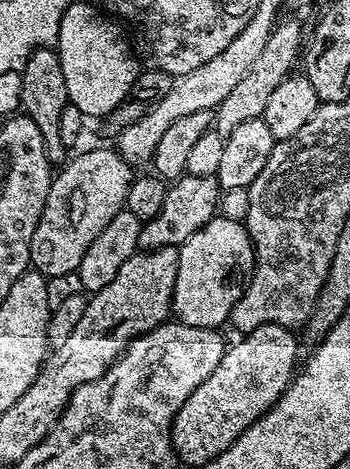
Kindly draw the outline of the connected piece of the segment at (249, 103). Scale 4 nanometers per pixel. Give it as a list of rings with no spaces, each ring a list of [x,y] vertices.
[[[279,19],[272,30],[272,34],[268,34],[268,42],[264,46],[264,51],[259,54],[256,63],[248,69],[248,74],[244,74],[244,78],[240,78],[239,84],[234,87],[228,98],[224,98],[224,102],[220,102],[220,106],[214,112],[214,124],[219,134],[225,138],[228,134],[232,134],[232,130],[236,130],[236,126],[240,126],[240,122],[252,122],[260,120],[264,114],[264,106],[268,106],[268,97],[271,96],[272,90],[276,90],[276,86],[280,86],[280,82],[284,82],[287,76],[291,75],[294,59],[299,59],[300,51],[304,46],[304,36],[302,40],[302,28],[294,20]]]

